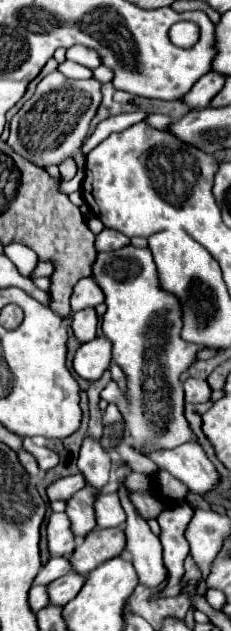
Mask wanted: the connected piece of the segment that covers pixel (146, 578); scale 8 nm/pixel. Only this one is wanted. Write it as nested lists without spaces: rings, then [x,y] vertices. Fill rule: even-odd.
[[[119,488],[119,496],[123,500],[123,508],[127,512],[127,554],[131,556],[131,562],[137,570],[139,582],[147,588],[159,588],[163,580],[167,578],[167,568],[163,564],[161,556],[161,542],[151,532],[149,524],[145,520],[139,520],[139,514],[135,508],[131,508],[131,502],[127,500],[127,490]]]

